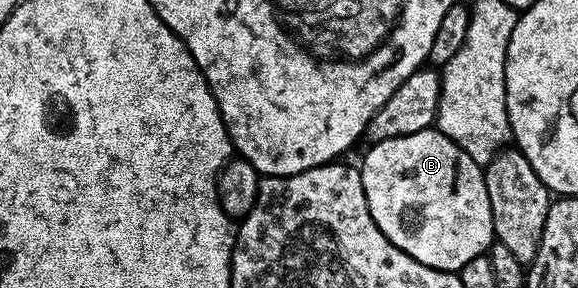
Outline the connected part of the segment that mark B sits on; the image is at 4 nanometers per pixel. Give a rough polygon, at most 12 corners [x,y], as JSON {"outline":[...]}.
{"outline":[[430,128],[359,162],[375,224],[459,272],[495,235],[485,171]]}

